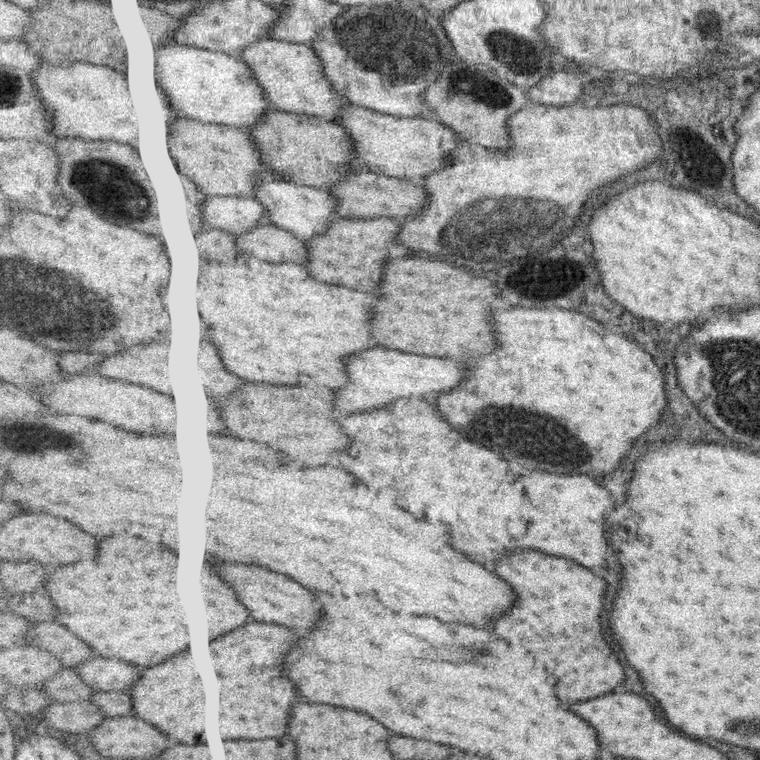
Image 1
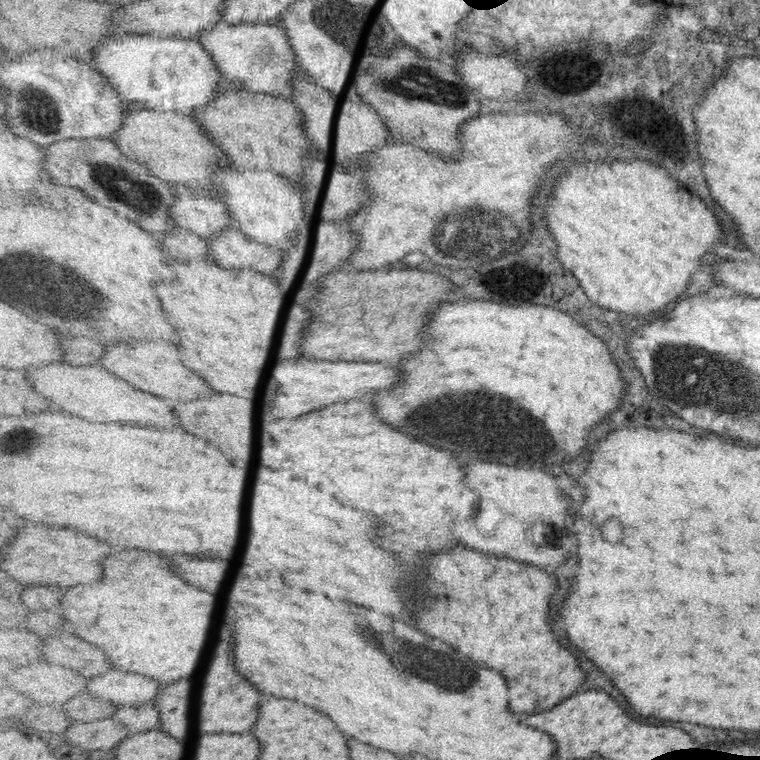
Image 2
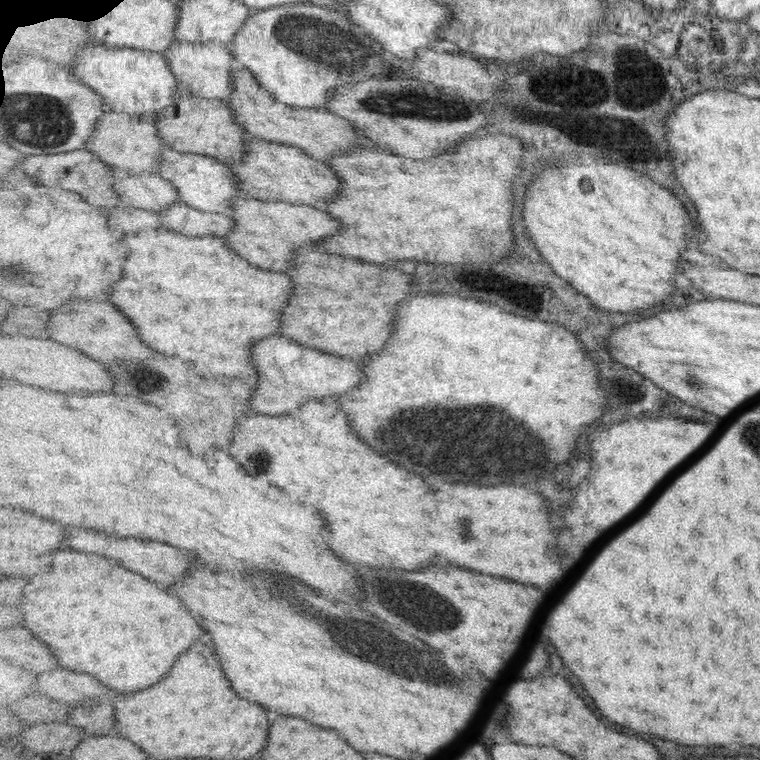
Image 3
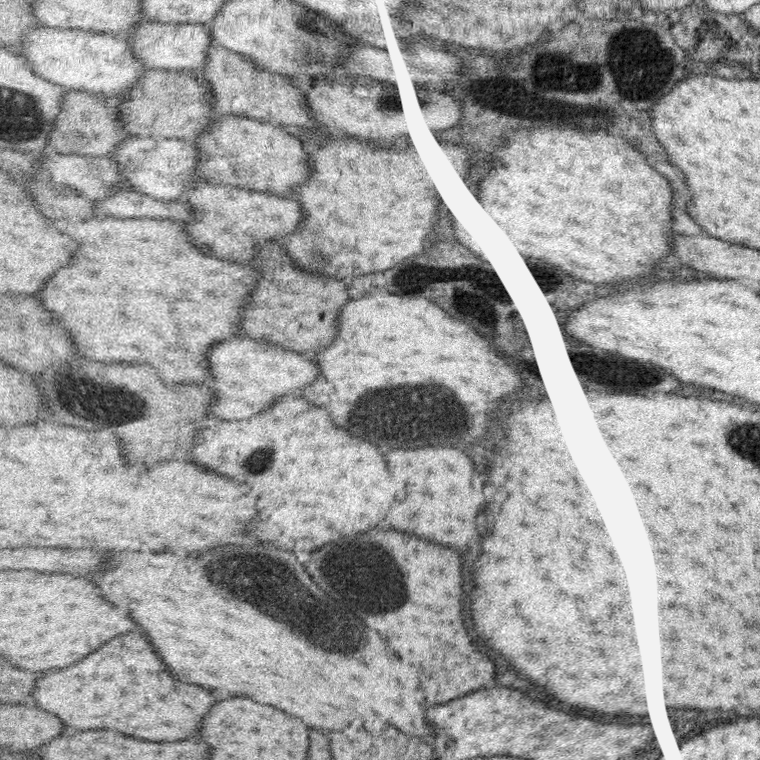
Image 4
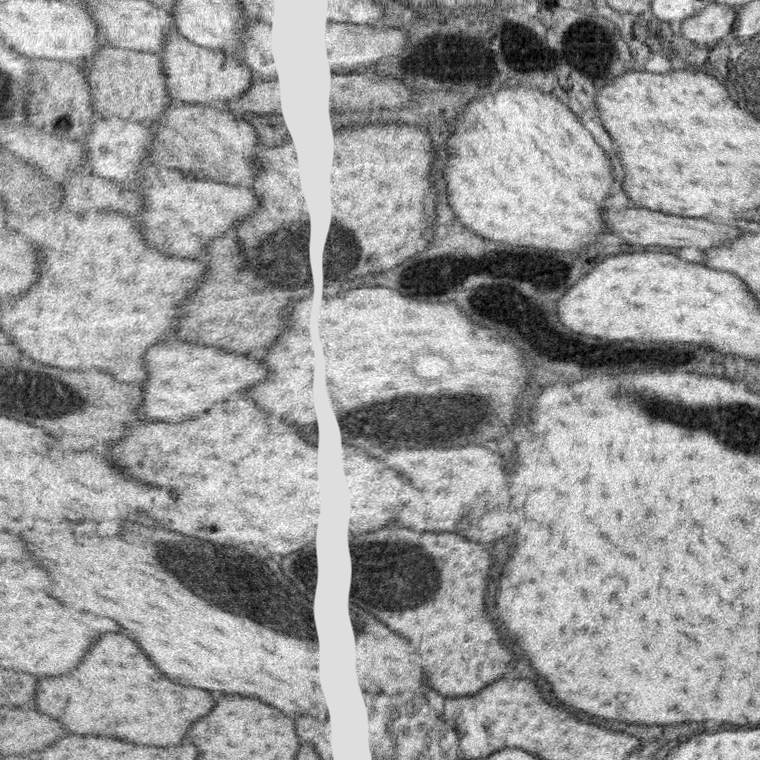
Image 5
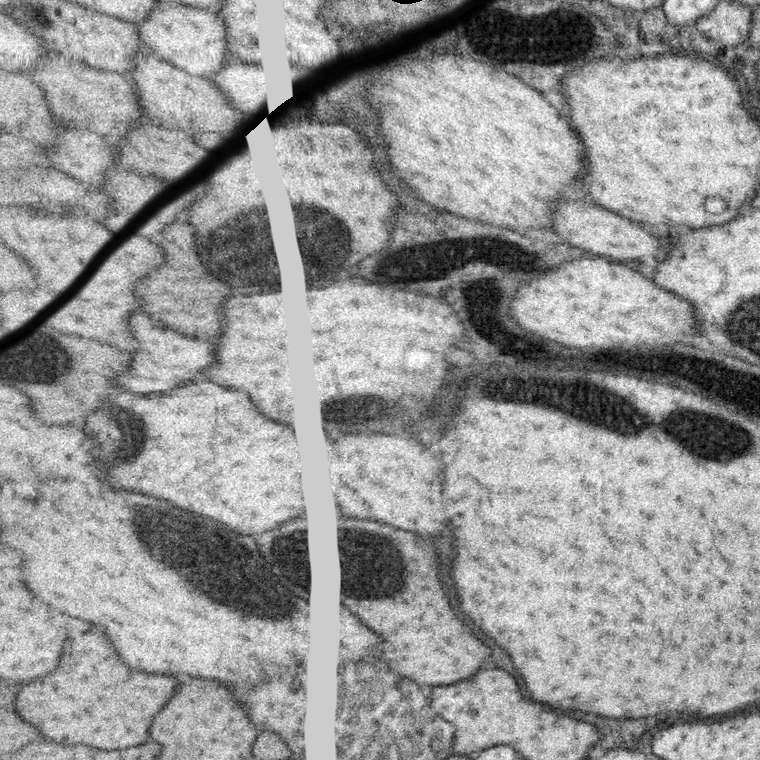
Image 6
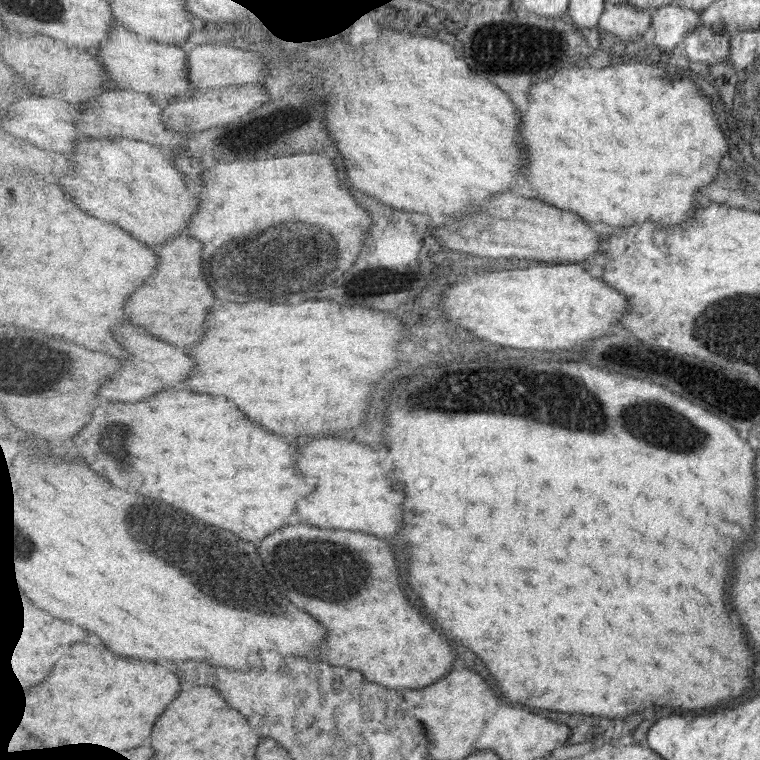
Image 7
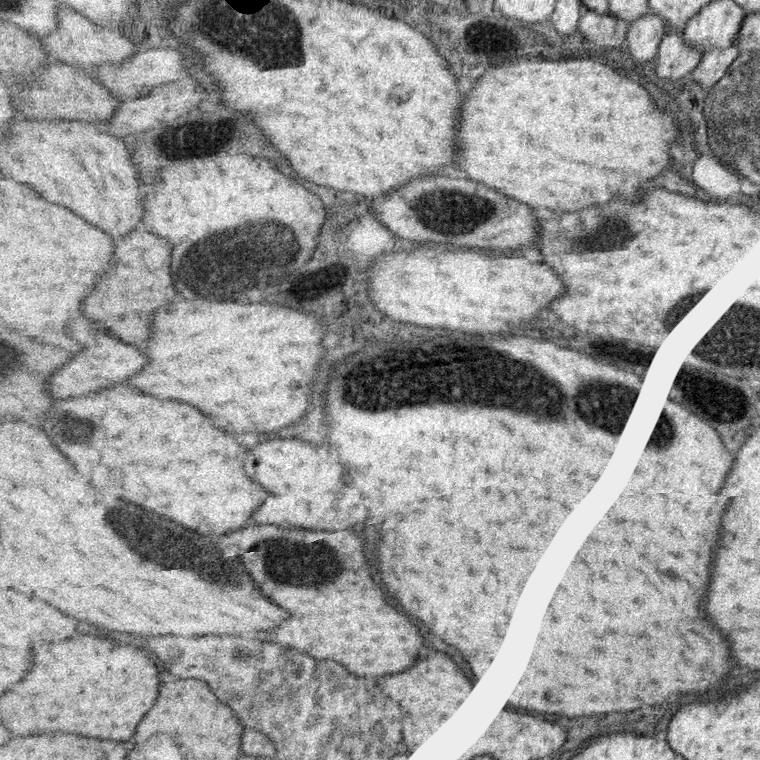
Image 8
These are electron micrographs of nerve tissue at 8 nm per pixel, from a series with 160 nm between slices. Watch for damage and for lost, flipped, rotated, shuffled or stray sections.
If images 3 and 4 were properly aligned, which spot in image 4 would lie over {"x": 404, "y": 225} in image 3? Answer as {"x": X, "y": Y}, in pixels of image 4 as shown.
{"x": 381, "y": 230}

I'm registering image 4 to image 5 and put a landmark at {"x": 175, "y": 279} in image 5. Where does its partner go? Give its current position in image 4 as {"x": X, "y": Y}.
{"x": 181, "y": 271}

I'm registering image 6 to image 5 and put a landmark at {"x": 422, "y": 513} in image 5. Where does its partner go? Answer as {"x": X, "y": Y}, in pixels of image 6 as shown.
{"x": 399, "y": 507}

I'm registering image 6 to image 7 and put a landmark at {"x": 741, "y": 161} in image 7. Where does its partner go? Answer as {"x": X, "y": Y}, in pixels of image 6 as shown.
{"x": 751, "y": 154}

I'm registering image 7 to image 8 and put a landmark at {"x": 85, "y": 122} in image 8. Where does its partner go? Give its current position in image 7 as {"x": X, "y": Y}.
{"x": 105, "y": 128}

